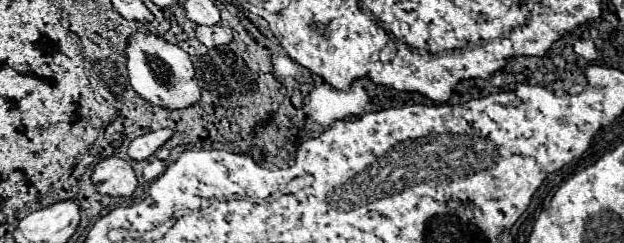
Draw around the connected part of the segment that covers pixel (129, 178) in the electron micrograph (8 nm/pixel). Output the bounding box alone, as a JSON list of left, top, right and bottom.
[93,156,137,196]

